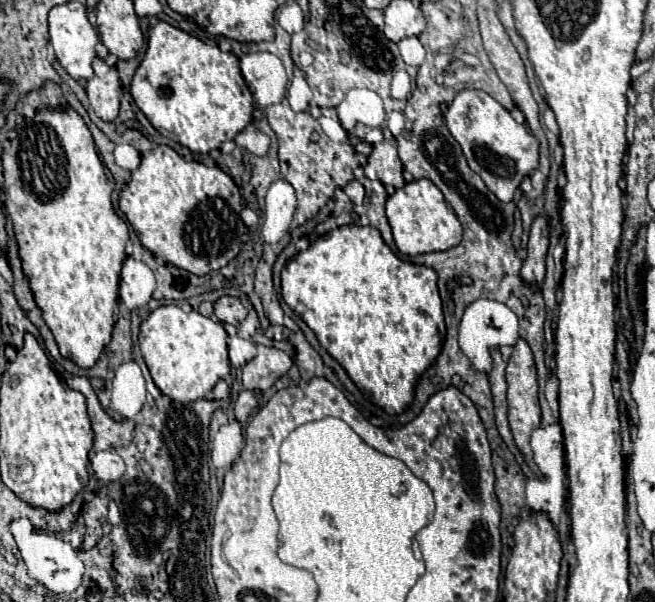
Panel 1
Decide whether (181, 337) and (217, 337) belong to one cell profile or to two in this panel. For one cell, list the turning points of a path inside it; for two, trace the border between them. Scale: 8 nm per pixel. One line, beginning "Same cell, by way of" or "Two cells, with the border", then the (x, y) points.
Same cell, by way of (199, 341)

